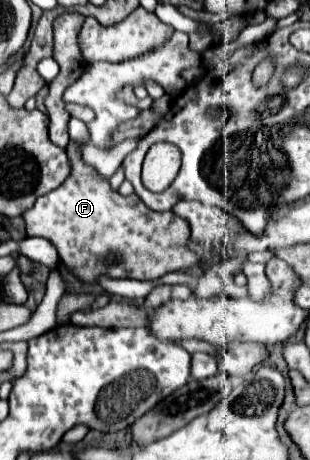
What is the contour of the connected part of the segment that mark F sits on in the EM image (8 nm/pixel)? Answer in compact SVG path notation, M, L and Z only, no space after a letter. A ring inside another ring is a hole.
M69 141L67 145L67 155L71 161L71 175L65 179L61 187L55 191L39 197L31 209L23 213L25 219L25 231L29 237L45 237L49 239L59 253L59 259L63 265L81 281L85 283L97 283L99 277L111 277L111 279L139 279L139 281L155 281L163 277L165 273L173 271L191 271L203 259L193 253L187 247L187 233L189 233L189 223L175 213L153 213L149 207L143 205L143 201L137 195L123 197L117 191L111 189L109 179L101 177L97 169L93 169L89 163L83 161L81 157L81 143L79 141ZM105 257L117 257L115 263L107 263Z

